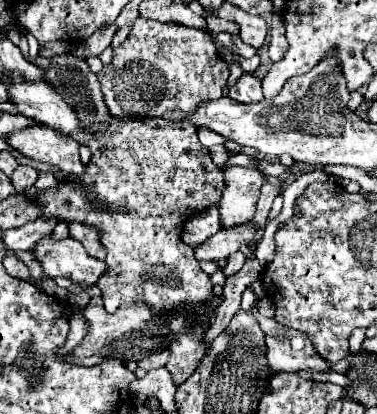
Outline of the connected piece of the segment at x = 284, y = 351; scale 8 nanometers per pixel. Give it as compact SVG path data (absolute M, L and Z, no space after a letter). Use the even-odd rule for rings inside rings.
M255 314L261 330L265 332L267 360L275 372L329 372L331 364L321 358L307 334L279 324L275 318Z

